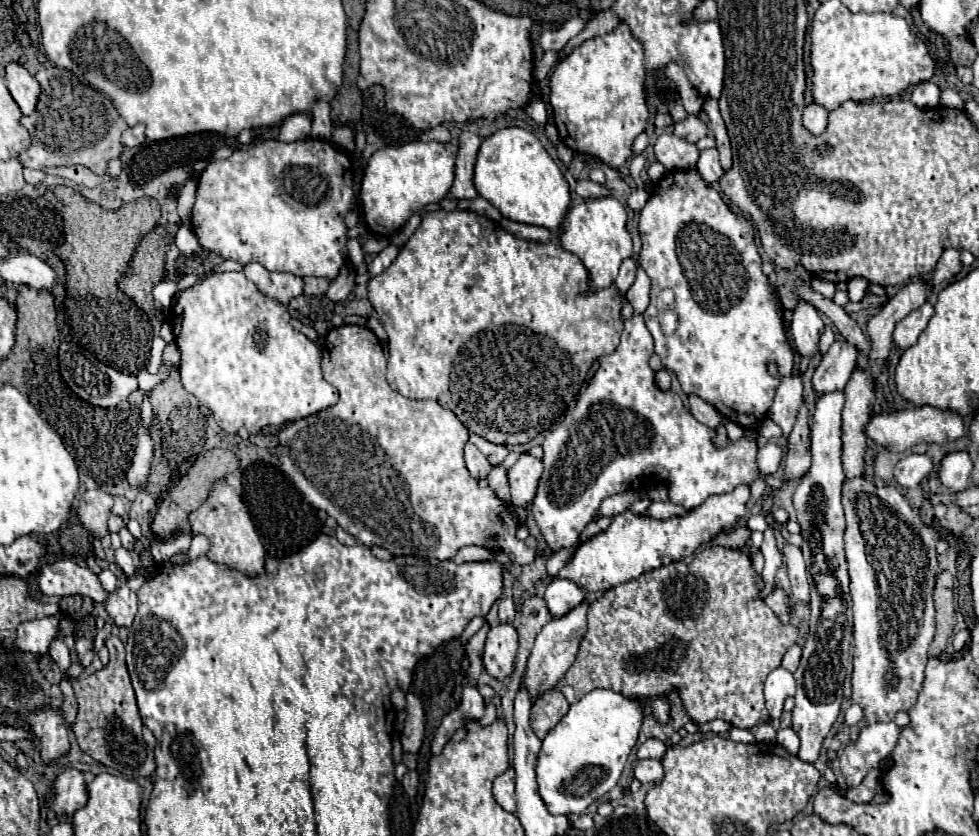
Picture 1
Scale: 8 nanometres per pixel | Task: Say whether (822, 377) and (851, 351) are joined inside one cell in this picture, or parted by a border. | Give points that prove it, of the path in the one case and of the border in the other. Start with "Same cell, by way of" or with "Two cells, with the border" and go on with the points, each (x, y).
Same cell, by way of (842, 373)

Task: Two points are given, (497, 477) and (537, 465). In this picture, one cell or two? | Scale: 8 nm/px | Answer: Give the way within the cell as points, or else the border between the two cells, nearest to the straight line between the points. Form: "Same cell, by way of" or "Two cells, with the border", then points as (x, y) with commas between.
Two cells, with the border (508, 469), (511, 504)

